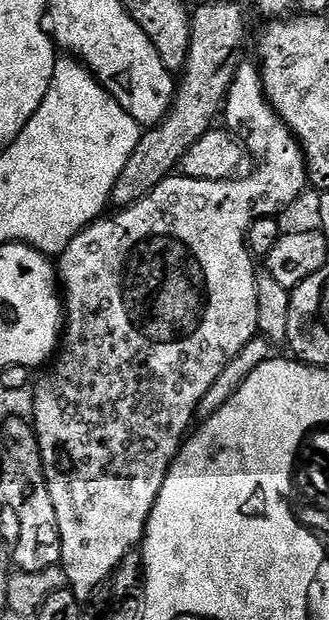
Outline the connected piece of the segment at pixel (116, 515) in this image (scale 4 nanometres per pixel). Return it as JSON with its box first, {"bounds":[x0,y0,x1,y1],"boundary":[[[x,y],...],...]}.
{"bounds":[33,62,309,602],"boundary":[[[244,62],[239,65],[231,89],[227,91],[226,116],[226,127],[232,133],[259,132],[259,172],[245,177],[244,180],[198,180],[182,174],[172,174],[136,204],[116,211],[116,216],[108,215],[84,228],[75,235],[73,242],[69,242],[69,246],[57,260],[57,276],[61,281],[62,295],[65,297],[65,327],[61,332],[57,355],[50,365],[51,373],[39,385],[34,385],[36,388],[33,427],[41,450],[49,498],[53,498],[53,510],[57,510],[57,526],[61,530],[61,567],[67,576],[67,588],[75,593],[80,602],[90,601],[115,575],[116,570],[122,566],[123,559],[142,545],[143,536],[147,533],[147,520],[151,517],[153,506],[161,494],[161,486],[165,482],[168,470],[171,469],[171,463],[175,461],[175,456],[183,447],[185,437],[192,427],[191,419],[196,419],[201,398],[209,394],[213,382],[221,378],[225,366],[229,366],[229,362],[237,358],[251,340],[256,339],[259,331],[255,281],[257,265],[247,246],[247,231],[251,229],[254,220],[260,220],[262,216],[275,216],[285,211],[290,204],[297,203],[299,195],[309,188],[307,158],[303,155],[303,147],[291,133],[290,126],[271,109],[271,103],[263,92],[263,77],[258,63]]]}

